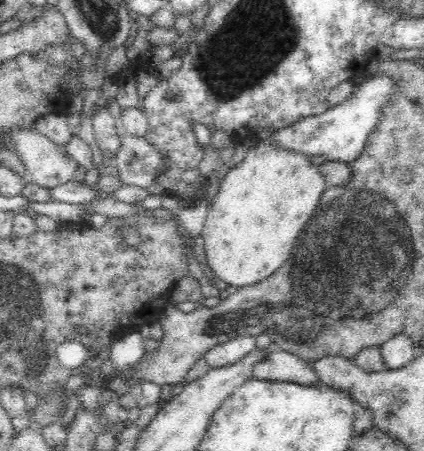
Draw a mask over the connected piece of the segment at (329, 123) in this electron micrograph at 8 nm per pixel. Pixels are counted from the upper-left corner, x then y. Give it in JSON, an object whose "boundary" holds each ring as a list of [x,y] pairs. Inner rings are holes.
{"boundary":[[[374,73],[364,82],[354,87],[353,93],[339,105],[330,107],[322,114],[301,118],[287,127],[277,130],[267,142],[275,142],[287,150],[303,153],[309,157],[325,156],[328,161],[351,162],[357,159],[367,143],[371,131],[377,127],[381,109],[387,103],[387,97],[395,91],[394,77]]]}

